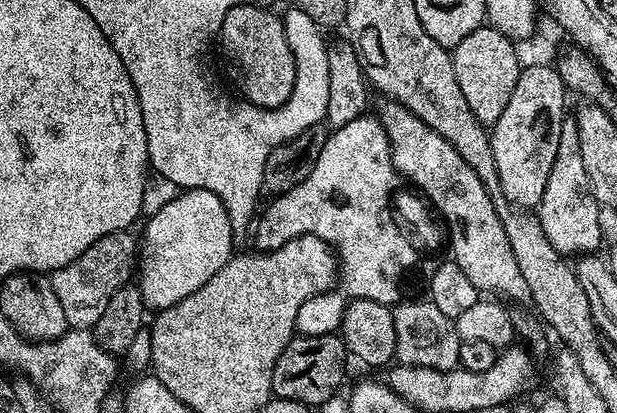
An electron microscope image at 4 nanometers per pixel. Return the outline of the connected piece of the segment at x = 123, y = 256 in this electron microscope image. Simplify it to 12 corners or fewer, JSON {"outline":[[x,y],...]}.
{"outline":[[107,233],[52,272],[70,328],[134,278],[139,243]]}

